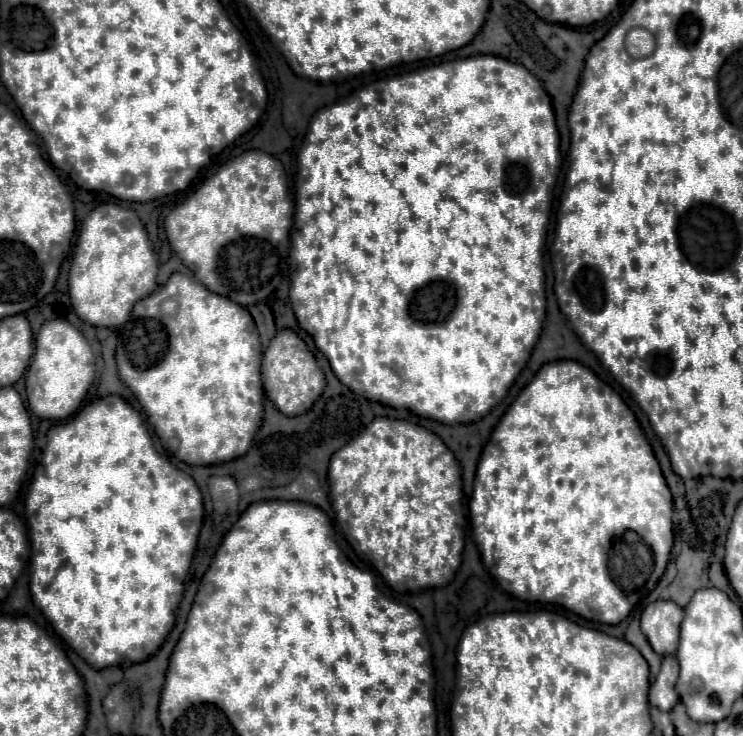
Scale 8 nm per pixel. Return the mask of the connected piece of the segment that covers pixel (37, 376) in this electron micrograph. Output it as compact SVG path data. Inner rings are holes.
M47 320L35 338L35 354L25 378L25 390L29 408L39 418L65 420L83 402L91 382L95 378L93 352L85 336L75 330L67 320Z

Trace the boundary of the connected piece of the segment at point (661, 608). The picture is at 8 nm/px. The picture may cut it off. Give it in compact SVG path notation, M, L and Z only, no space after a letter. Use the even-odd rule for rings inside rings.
M657 600L645 606L641 614L641 630L657 654L665 656L677 652L681 618L683 608L671 600Z

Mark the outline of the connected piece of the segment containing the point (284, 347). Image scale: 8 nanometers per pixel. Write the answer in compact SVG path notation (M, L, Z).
M293 330L279 332L267 346L263 354L261 364L261 376L263 376L263 388L267 398L285 414L285 416L297 416L303 414L305 408L313 404L313 400L323 390L323 376L317 372L313 354L305 348L305 342L295 336Z

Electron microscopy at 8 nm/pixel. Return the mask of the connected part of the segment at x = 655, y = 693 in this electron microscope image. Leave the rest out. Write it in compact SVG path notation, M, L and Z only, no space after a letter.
M665 656L661 664L661 672L657 674L655 682L651 684L649 690L649 704L657 706L659 710L667 712L679 702L679 694L675 692L675 682L677 682L679 666L675 656Z

